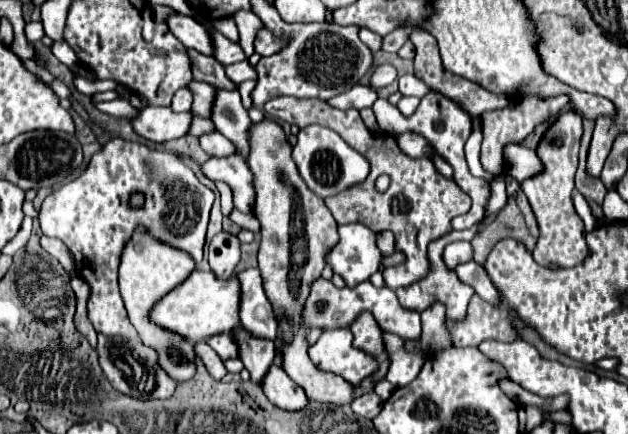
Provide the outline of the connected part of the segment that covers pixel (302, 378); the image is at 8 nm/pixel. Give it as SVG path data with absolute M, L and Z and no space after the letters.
M299 329L299 331L295 331L295 339L293 339L293 343L289 343L289 345L281 345L281 341L277 339L277 349L283 353L283 369L285 369L285 373L299 385L299 387L303 387L305 389L305 393L307 393L307 397L309 399L313 399L313 401L319 401L319 403L333 403L333 405L349 405L351 401L355 401L359 395L365 395L367 391L373 391L373 387L375 387L375 383L377 381L381 381L381 379L385 379L385 375L387 375L387 369L389 369L389 355L385 355L381 361L379 361L379 369L373 373L373 375L369 375L369 377L365 377L359 385L353 385L353 383L347 383L343 377L339 377L339 375L333 375L333 373L327 373L327 371L321 371L321 369L317 369L313 363L311 363L311 359L309 359L309 355L307 355L307 343L305 343L305 333L307 333L307 329Z

